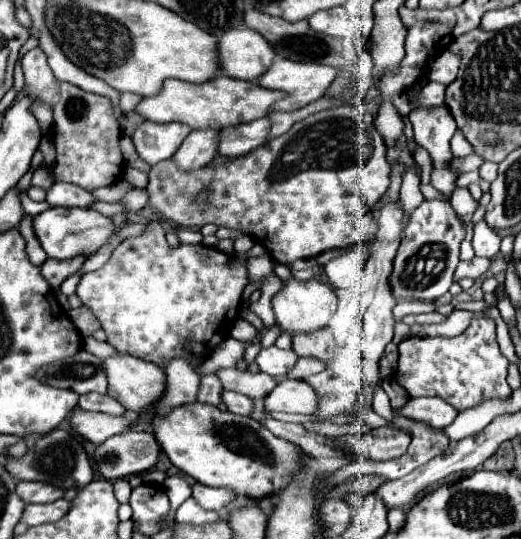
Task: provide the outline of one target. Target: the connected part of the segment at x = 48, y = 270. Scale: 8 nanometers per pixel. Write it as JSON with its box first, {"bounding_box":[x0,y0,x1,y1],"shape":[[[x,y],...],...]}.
{"bounding_box":[42,257,86,291],"shape":[[[74,257],[74,259],[70,259],[70,261],[46,259],[44,265],[42,265],[42,275],[44,275],[46,281],[50,283],[50,287],[52,287],[54,291],[58,291],[60,285],[62,285],[62,281],[64,281],[66,277],[70,277],[72,273],[76,273],[76,271],[82,267],[84,261],[86,261],[86,257]]]}

